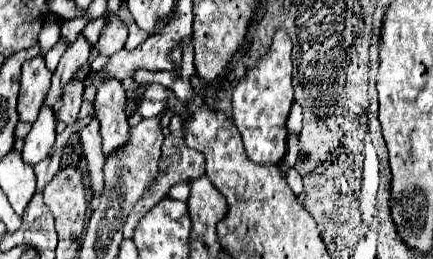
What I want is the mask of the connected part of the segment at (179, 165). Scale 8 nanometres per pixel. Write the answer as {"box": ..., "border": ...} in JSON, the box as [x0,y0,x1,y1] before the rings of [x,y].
{"box":[124,118,204,238],"border":[[[172,118],[170,122],[170,134],[166,136],[164,140],[164,146],[162,146],[162,158],[160,158],[160,174],[158,174],[158,180],[156,184],[140,198],[140,202],[134,206],[132,214],[128,216],[126,224],[124,224],[124,238],[132,238],[134,234],[134,228],[138,226],[140,218],[152,208],[156,206],[156,202],[160,202],[160,198],[166,198],[168,196],[168,190],[178,184],[178,182],[184,182],[184,180],[194,180],[194,178],[200,178],[204,176],[204,154],[184,146],[184,138],[182,138],[182,130],[180,130],[180,118]]]}

